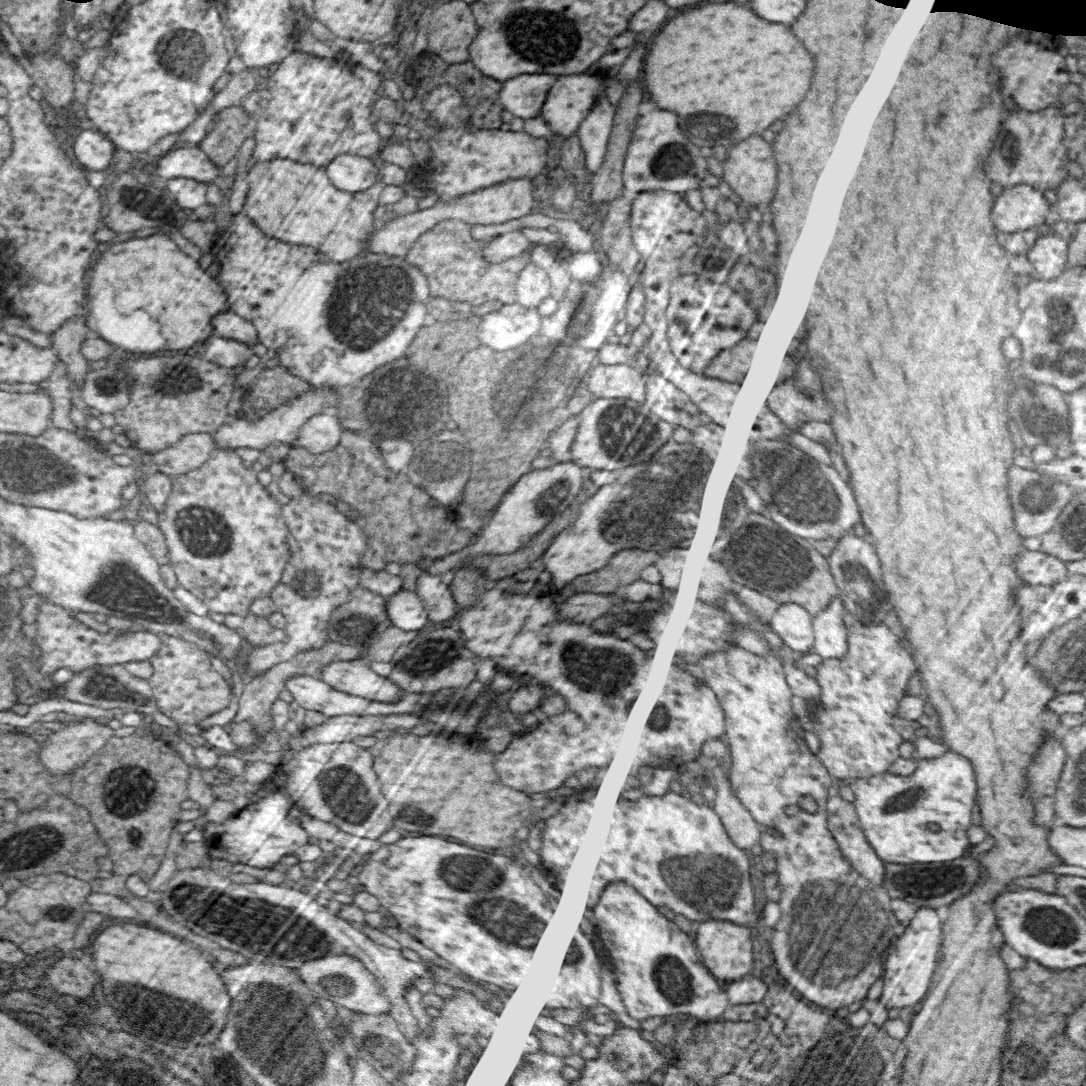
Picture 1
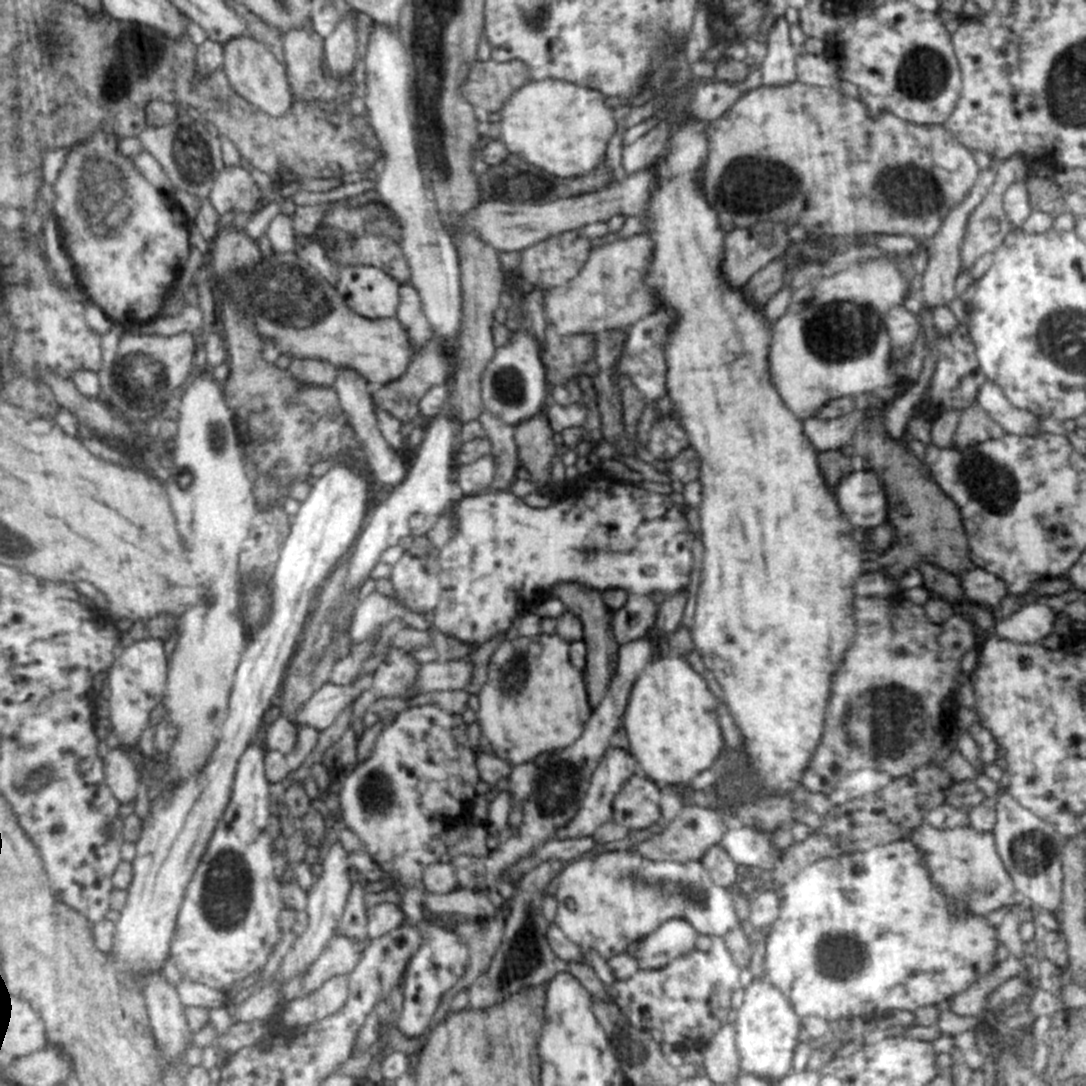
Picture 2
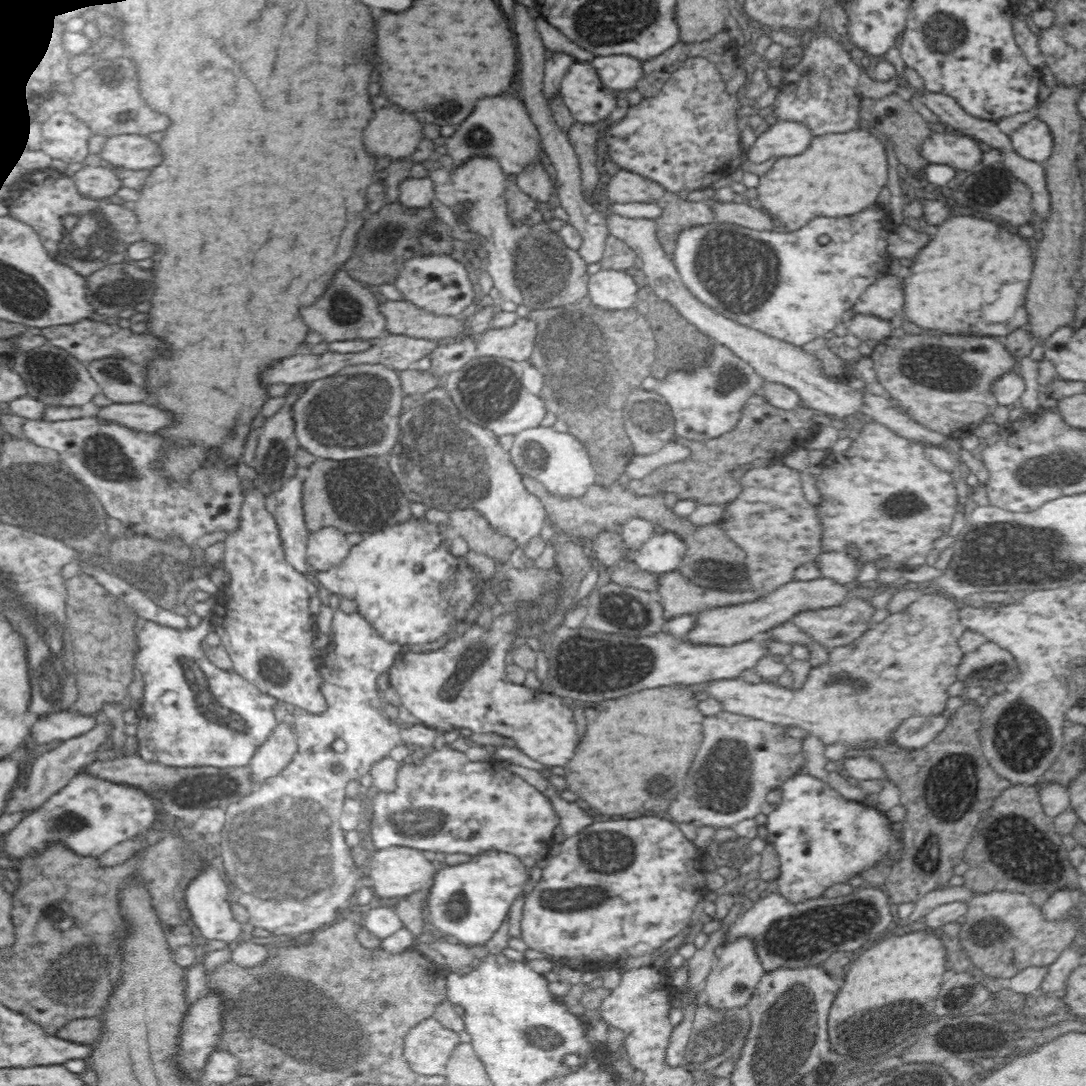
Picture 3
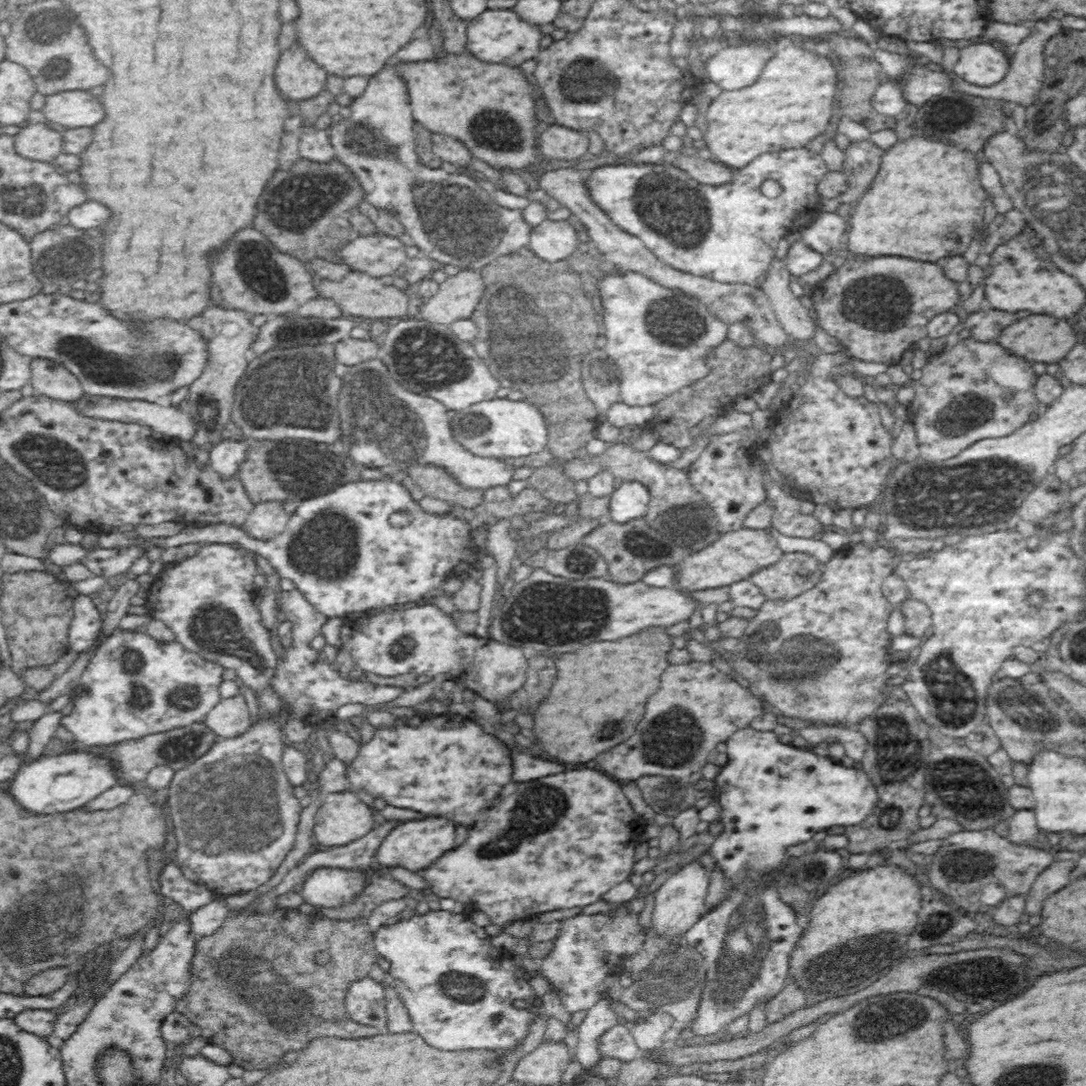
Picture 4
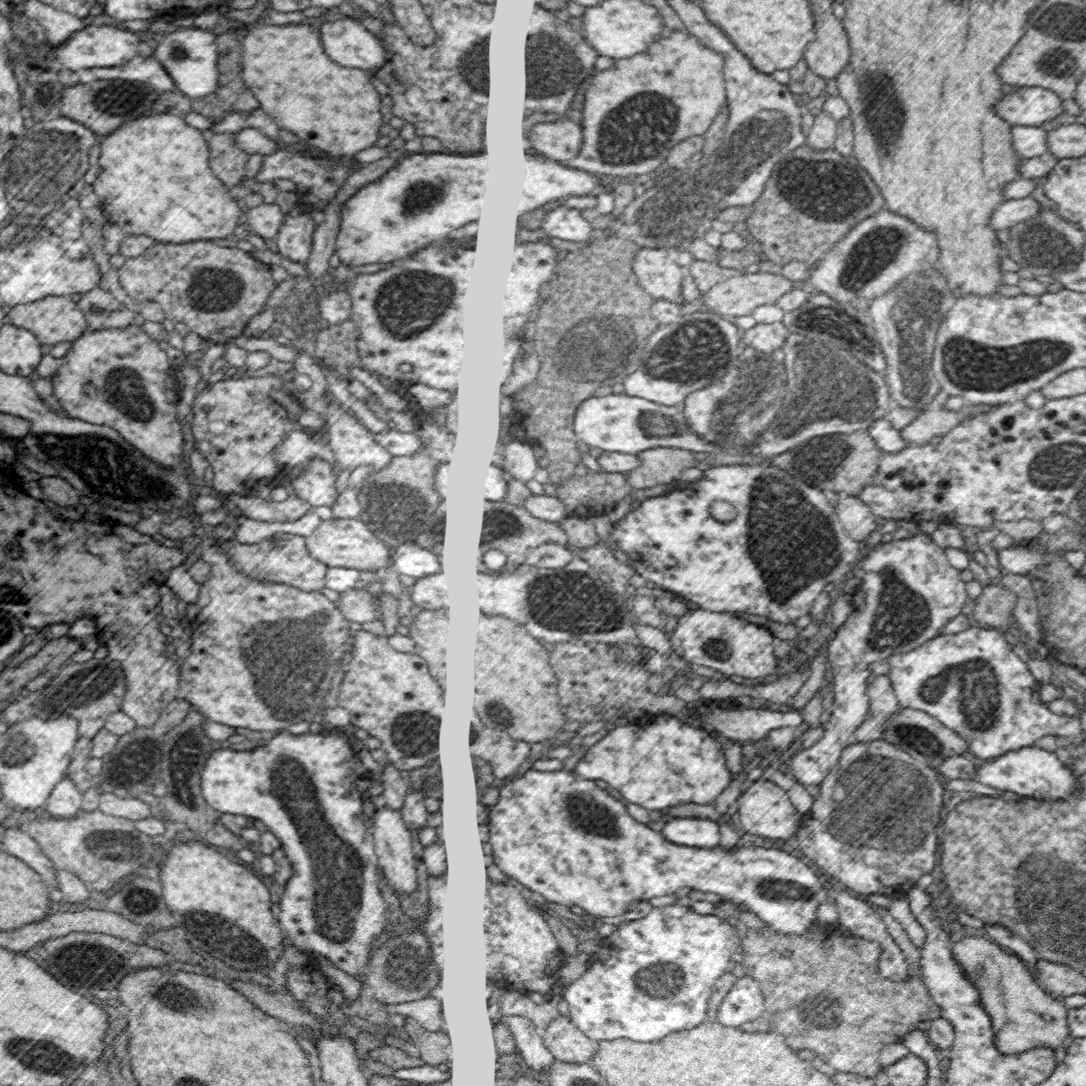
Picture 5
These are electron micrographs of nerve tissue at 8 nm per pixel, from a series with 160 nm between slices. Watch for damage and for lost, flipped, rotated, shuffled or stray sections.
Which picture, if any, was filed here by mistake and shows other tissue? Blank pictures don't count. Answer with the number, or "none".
2

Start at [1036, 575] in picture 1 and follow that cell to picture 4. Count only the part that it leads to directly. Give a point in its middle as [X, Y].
[170, 421]

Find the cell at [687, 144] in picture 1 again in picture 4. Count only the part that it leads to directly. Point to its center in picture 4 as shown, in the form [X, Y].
[492, 109]

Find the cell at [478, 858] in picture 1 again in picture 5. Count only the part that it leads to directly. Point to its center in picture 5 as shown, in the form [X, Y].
[536, 835]

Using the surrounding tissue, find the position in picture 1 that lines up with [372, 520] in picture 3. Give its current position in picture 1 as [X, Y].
[754, 579]

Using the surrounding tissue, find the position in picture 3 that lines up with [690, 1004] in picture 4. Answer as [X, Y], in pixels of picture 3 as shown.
[741, 1058]

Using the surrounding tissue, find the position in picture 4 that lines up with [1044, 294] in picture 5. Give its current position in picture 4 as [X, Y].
[74, 298]

